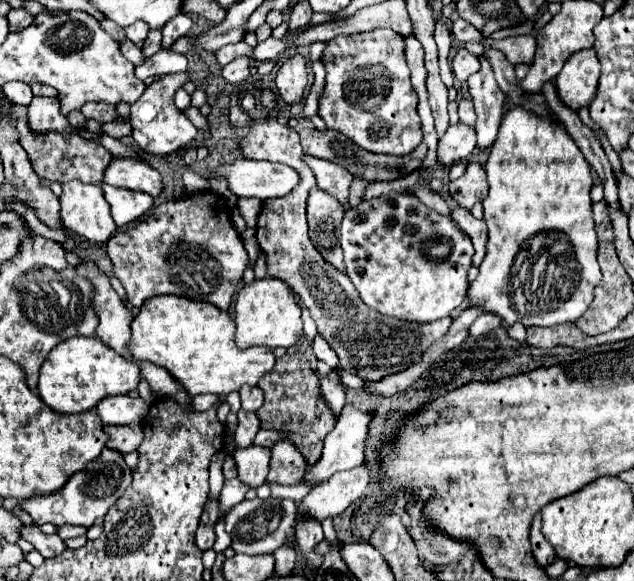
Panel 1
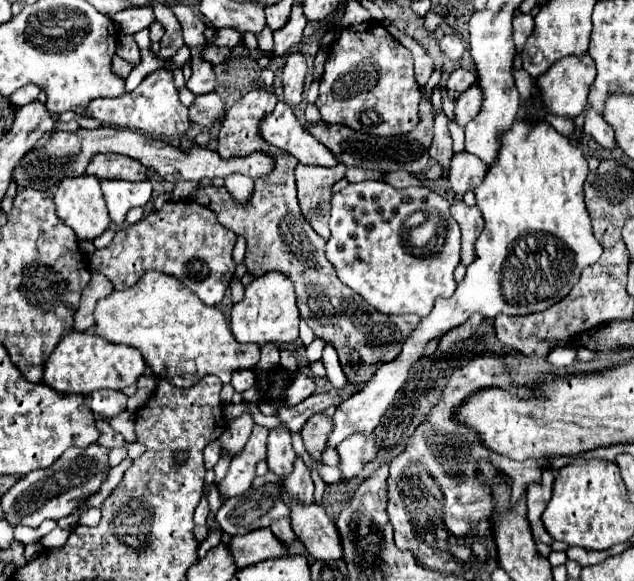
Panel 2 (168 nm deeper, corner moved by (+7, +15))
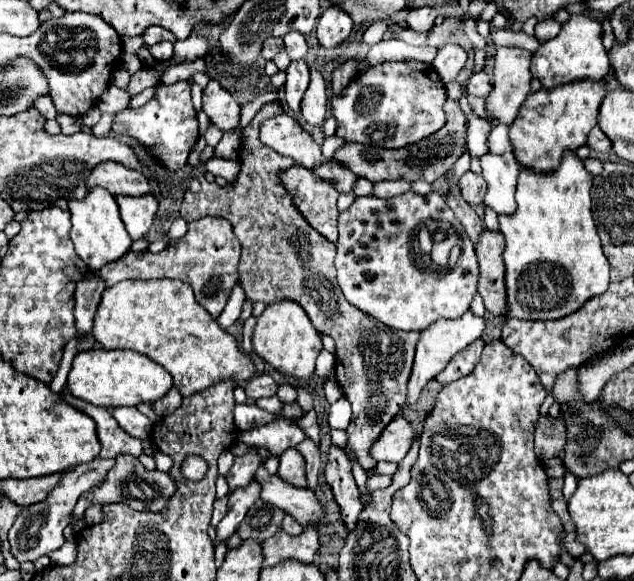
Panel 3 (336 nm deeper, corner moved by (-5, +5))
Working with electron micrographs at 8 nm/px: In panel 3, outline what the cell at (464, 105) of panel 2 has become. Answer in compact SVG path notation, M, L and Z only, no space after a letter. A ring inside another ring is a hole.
M498 47L494 65L494 89L488 95L488 111L494 115L494 125L510 125L520 105L530 93L530 59L532 53L520 47Z

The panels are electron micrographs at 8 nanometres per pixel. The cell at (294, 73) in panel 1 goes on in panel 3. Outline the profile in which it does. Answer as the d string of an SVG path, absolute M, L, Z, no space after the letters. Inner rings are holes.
M312 69L310 71L310 85L308 85L304 99L302 99L302 117L306 119L306 123L312 127L322 125L326 119L326 105L328 105L328 95L326 95L324 77L320 71Z

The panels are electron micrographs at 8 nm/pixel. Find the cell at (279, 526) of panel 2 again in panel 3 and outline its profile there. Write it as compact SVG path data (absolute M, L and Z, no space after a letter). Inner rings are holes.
M284 515L284 521L282 521L282 529L288 533L288 535L300 535L302 531L302 525L292 517L292 515Z

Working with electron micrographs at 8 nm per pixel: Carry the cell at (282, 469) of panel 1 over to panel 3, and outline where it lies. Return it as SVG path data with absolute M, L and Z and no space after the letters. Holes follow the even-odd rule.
M288 449L280 455L280 467L278 475L294 485L294 487L306 487L306 473L304 473L304 457L296 449Z

